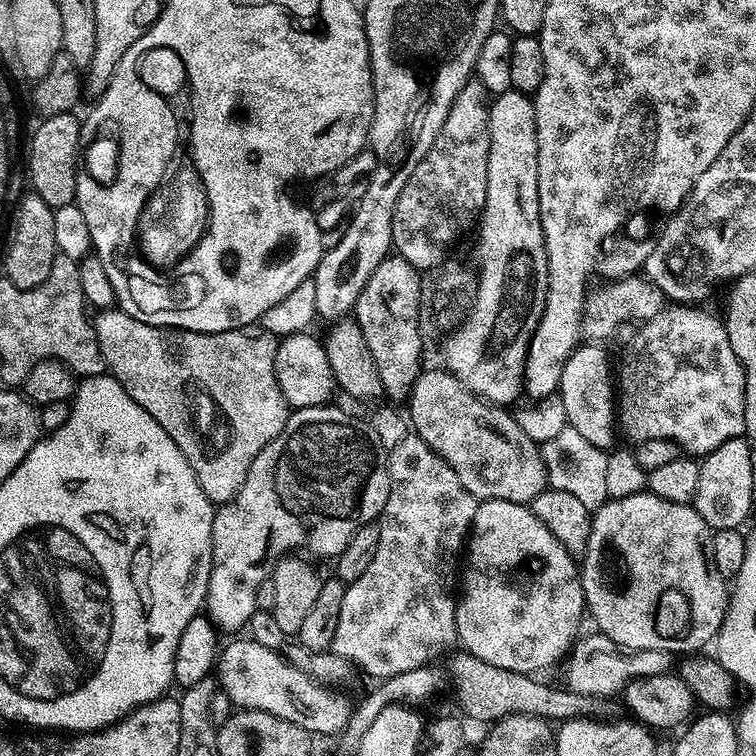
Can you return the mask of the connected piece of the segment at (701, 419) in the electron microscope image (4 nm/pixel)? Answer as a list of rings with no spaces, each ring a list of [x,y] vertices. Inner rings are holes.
[[[676,302],[671,306],[666,306],[654,318],[643,321],[639,325],[637,334],[628,345],[624,357],[618,360],[618,428],[625,432],[632,439],[632,442],[649,440],[650,438],[666,438],[676,443],[685,453],[696,458],[703,458],[712,452],[722,442],[730,442],[730,438],[744,436],[744,391],[746,390],[746,378],[744,368],[740,365],[738,354],[734,354],[734,349],[730,346],[730,338],[724,329],[723,319],[719,315],[711,316],[708,312],[703,312],[703,307],[689,306],[684,302]]]

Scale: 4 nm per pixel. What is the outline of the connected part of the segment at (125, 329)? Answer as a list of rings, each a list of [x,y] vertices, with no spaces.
[[[116,306],[97,311],[94,316],[94,327],[107,371],[124,387],[126,394],[130,394],[130,398],[134,398],[134,402],[138,402],[138,406],[142,406],[142,410],[146,410],[146,414],[150,414],[150,418],[154,418],[154,422],[158,422],[158,426],[162,426],[162,430],[166,430],[166,434],[170,434],[170,438],[174,438],[178,450],[182,450],[182,454],[186,454],[186,462],[190,462],[206,498],[210,498],[213,505],[216,506],[233,500],[238,494],[242,482],[246,482],[246,474],[250,474],[250,466],[254,466],[254,458],[258,458],[258,454],[262,454],[265,446],[274,442],[274,438],[278,438],[278,434],[282,434],[290,415],[290,409],[284,400],[282,390],[278,386],[278,378],[274,370],[277,337],[263,330],[248,332],[249,330],[244,328],[225,327],[223,330],[205,330],[202,332],[191,332],[185,328],[159,328],[121,312]]]

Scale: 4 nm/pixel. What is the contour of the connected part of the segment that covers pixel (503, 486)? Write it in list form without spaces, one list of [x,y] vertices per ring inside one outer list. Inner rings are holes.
[[[443,367],[421,371],[406,407],[411,431],[444,459],[477,501],[501,499],[528,506],[549,487],[541,445],[522,434],[515,415],[481,400]]]

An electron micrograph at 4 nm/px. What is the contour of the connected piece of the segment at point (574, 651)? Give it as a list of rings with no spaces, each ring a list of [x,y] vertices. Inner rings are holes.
[[[599,634],[583,636],[571,647],[570,657],[567,659],[566,687],[570,692],[615,697],[623,693],[624,687],[631,680],[654,678],[654,674],[669,674],[673,671],[674,656],[666,650],[629,650],[620,648],[618,642]]]

